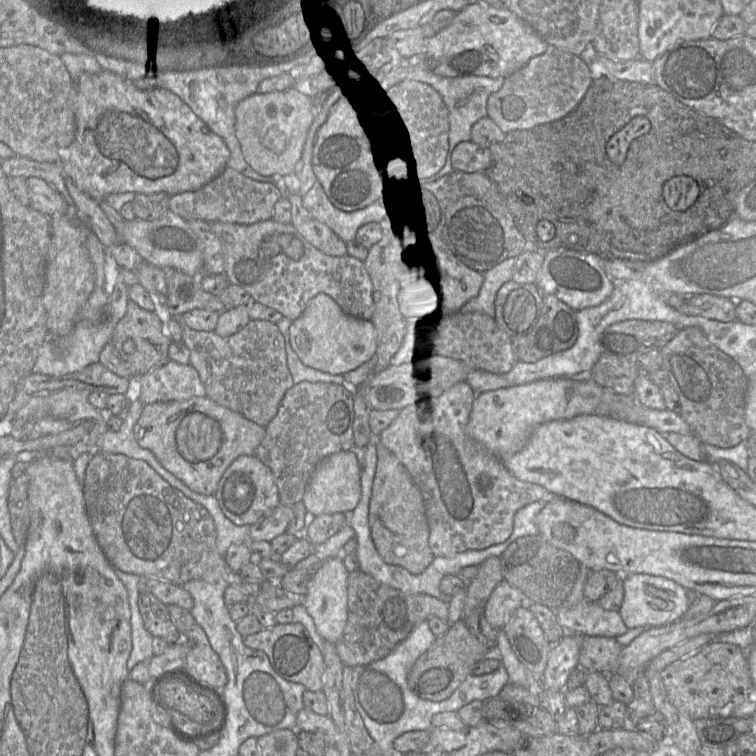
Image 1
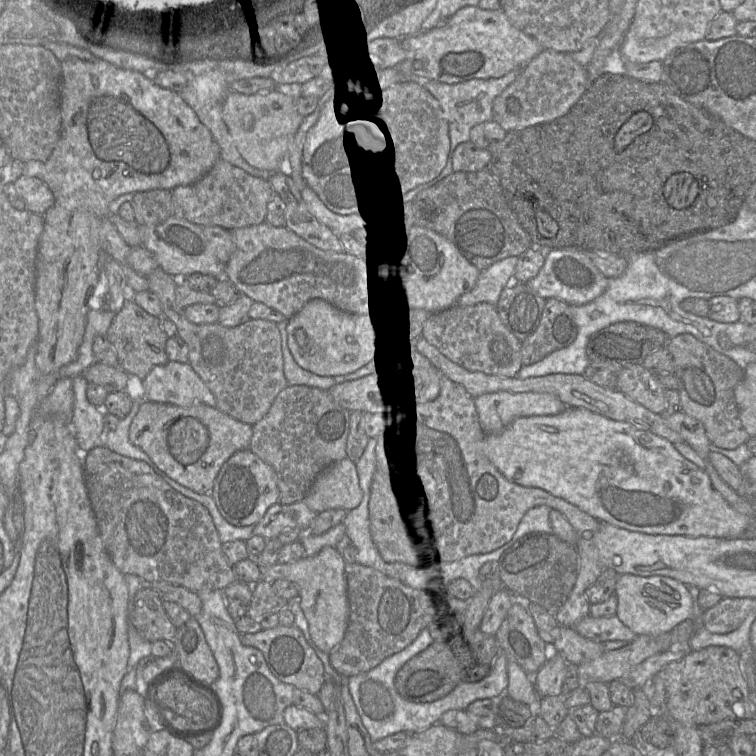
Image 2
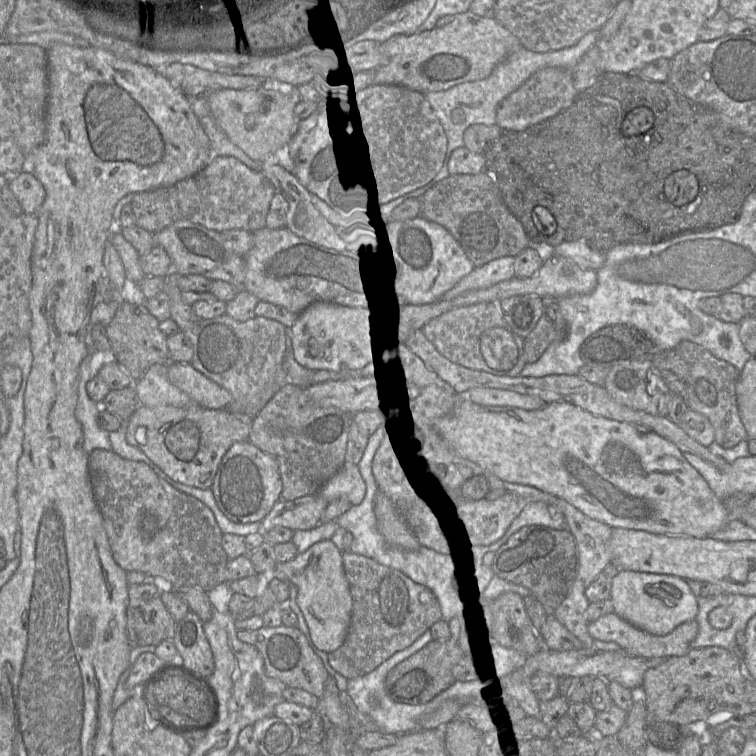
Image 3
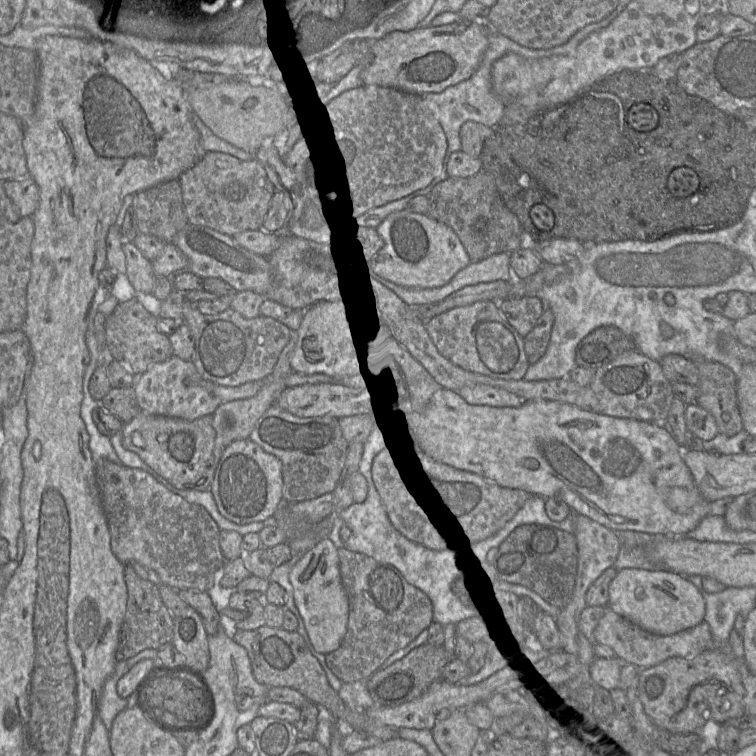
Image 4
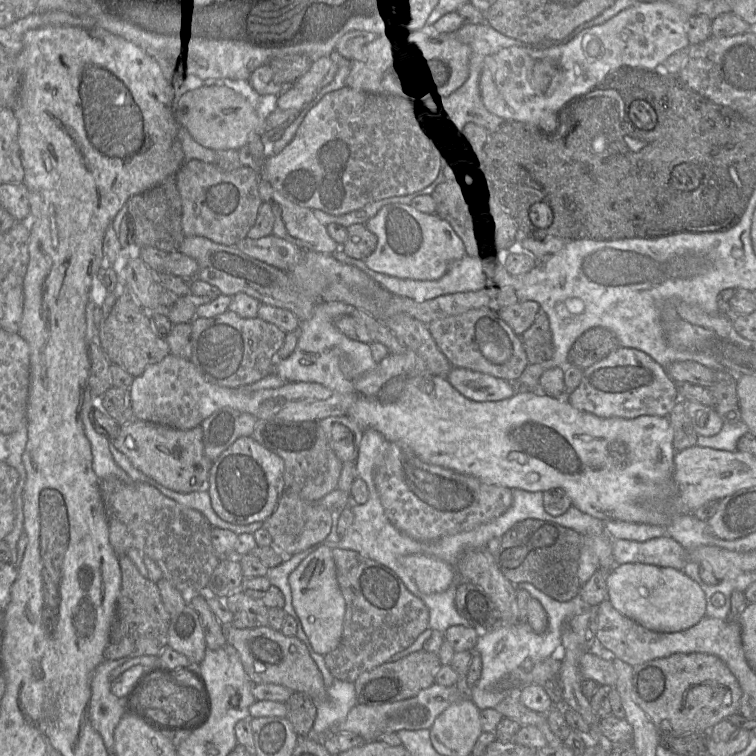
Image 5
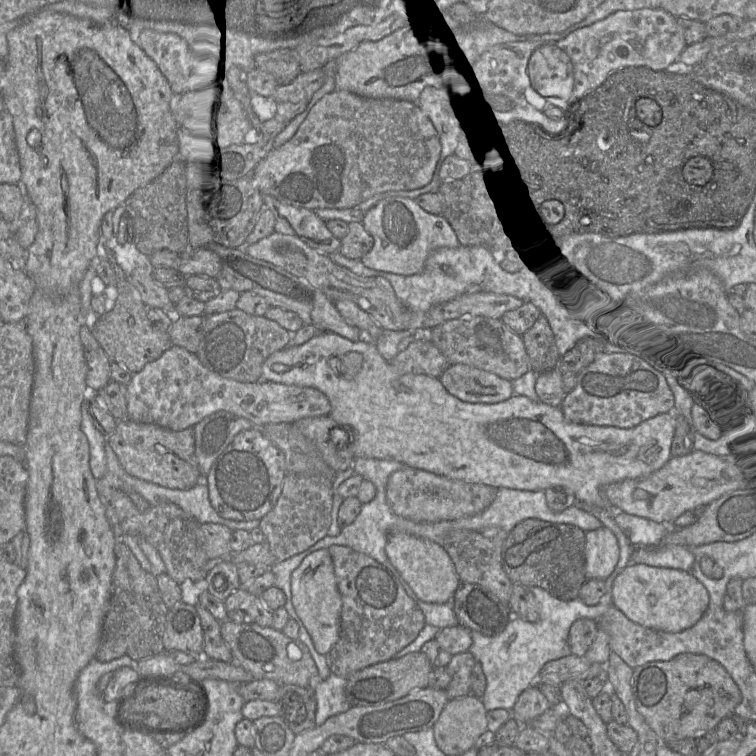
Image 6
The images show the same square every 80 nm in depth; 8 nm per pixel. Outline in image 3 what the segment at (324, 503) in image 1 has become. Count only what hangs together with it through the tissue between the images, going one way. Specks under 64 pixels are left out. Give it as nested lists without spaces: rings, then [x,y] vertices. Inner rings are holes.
[[[344,464],[343,467],[320,488],[318,494],[321,495],[328,503],[342,497],[347,498],[351,505],[358,505],[363,501],[365,492],[366,485],[357,465]]]

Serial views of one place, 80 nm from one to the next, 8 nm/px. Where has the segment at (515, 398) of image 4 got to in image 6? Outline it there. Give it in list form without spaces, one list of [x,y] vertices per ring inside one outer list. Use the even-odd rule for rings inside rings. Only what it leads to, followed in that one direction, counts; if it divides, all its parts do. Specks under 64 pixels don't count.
[[[465,364],[449,366],[439,378],[451,395],[467,403],[495,404],[514,395],[512,381]]]

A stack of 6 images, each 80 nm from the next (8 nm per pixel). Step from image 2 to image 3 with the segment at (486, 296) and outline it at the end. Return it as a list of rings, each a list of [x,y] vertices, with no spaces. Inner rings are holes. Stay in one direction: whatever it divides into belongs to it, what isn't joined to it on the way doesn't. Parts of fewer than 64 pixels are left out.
[[[501,257],[485,265],[475,267],[468,275],[445,292],[440,300],[453,299],[467,291],[488,288],[514,277],[515,257]]]

